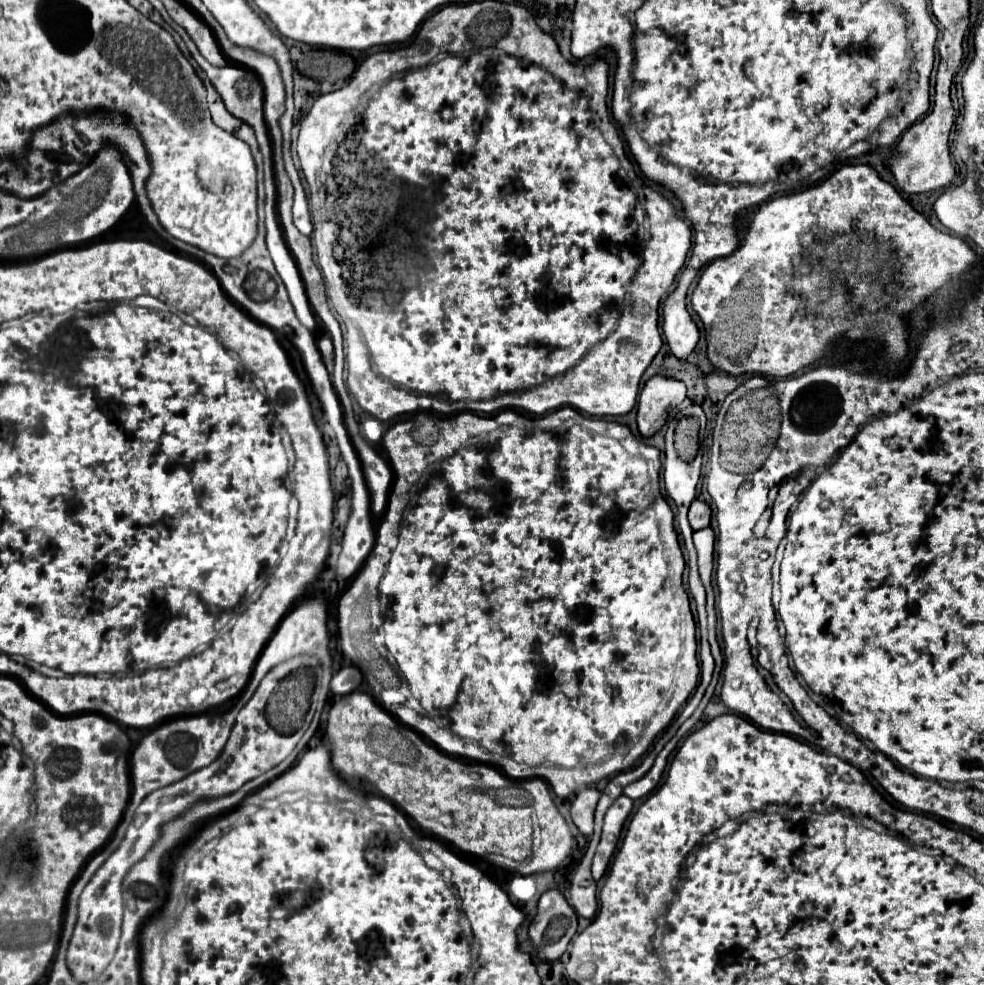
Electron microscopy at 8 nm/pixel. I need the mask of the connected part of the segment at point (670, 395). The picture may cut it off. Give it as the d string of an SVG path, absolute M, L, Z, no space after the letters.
M661 375L651 377L639 393L637 405L637 425L643 437L655 435L663 421L667 419L669 411L681 405L685 399L685 385L675 379L667 379Z

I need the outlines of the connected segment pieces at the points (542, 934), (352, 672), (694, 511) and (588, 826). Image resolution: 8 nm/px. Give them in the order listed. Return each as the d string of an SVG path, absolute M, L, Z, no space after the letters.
M561 891L541 895L537 915L529 927L529 939L541 961L559 959L577 931L577 915Z
M341 667L333 673L331 679L331 693L333 695L347 695L353 693L363 681L363 675L357 667Z
M695 499L689 507L689 525L693 527L693 531L709 527L709 517L711 517L709 505L701 499Z
M583 789L575 795L571 803L571 819L579 827L581 833L591 835L593 833L593 813L599 801L599 791L597 789Z

